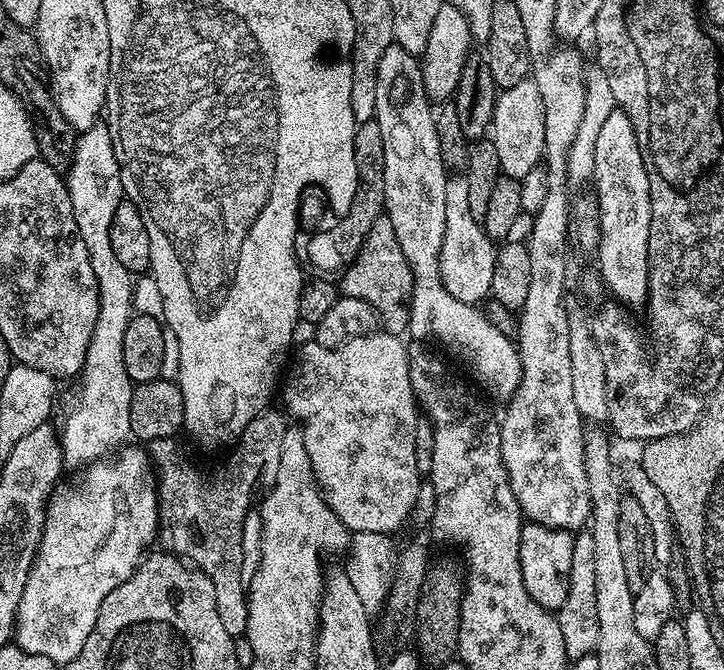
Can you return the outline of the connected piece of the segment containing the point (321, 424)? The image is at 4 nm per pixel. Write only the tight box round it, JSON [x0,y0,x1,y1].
[282,330,422,534]

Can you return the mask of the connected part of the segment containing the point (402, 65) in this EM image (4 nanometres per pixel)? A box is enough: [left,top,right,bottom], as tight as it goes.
[374,42,520,398]

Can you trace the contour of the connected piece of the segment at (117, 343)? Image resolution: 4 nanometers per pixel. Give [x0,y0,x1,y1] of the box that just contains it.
[58,122,134,466]

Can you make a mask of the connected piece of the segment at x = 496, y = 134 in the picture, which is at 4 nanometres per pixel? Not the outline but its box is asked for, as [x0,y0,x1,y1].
[490,79,544,182]

